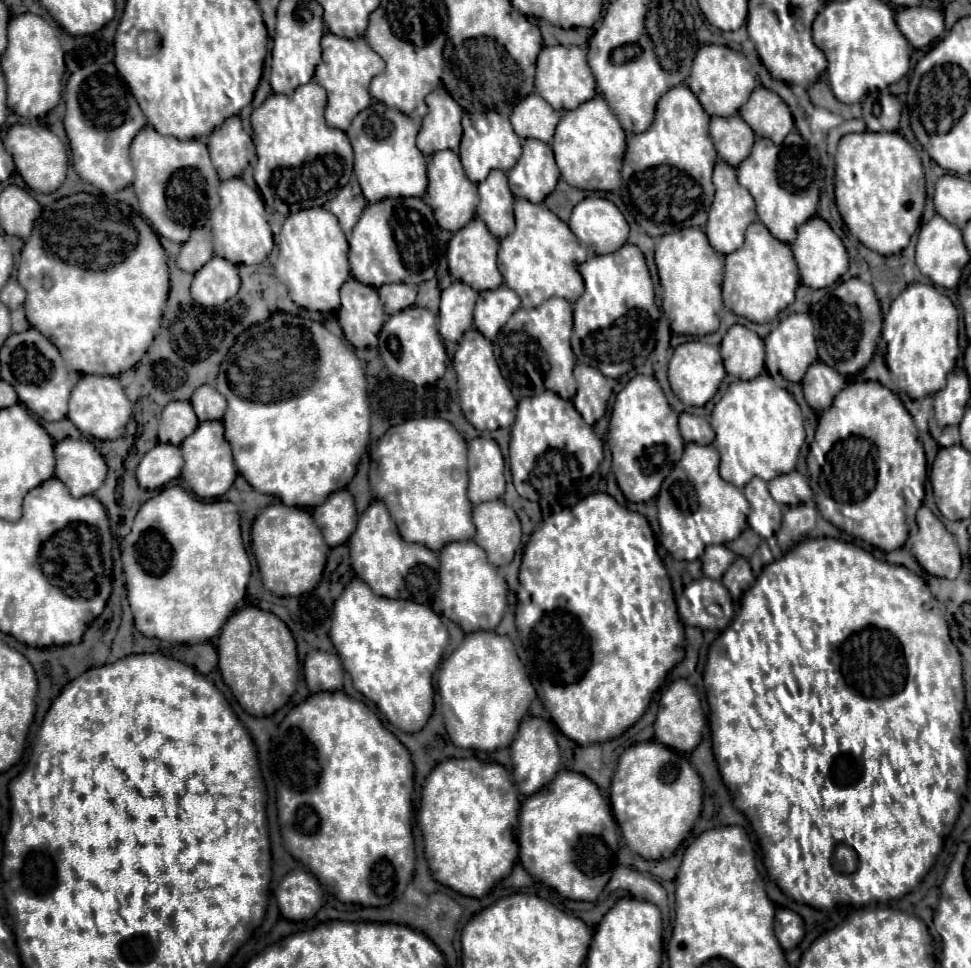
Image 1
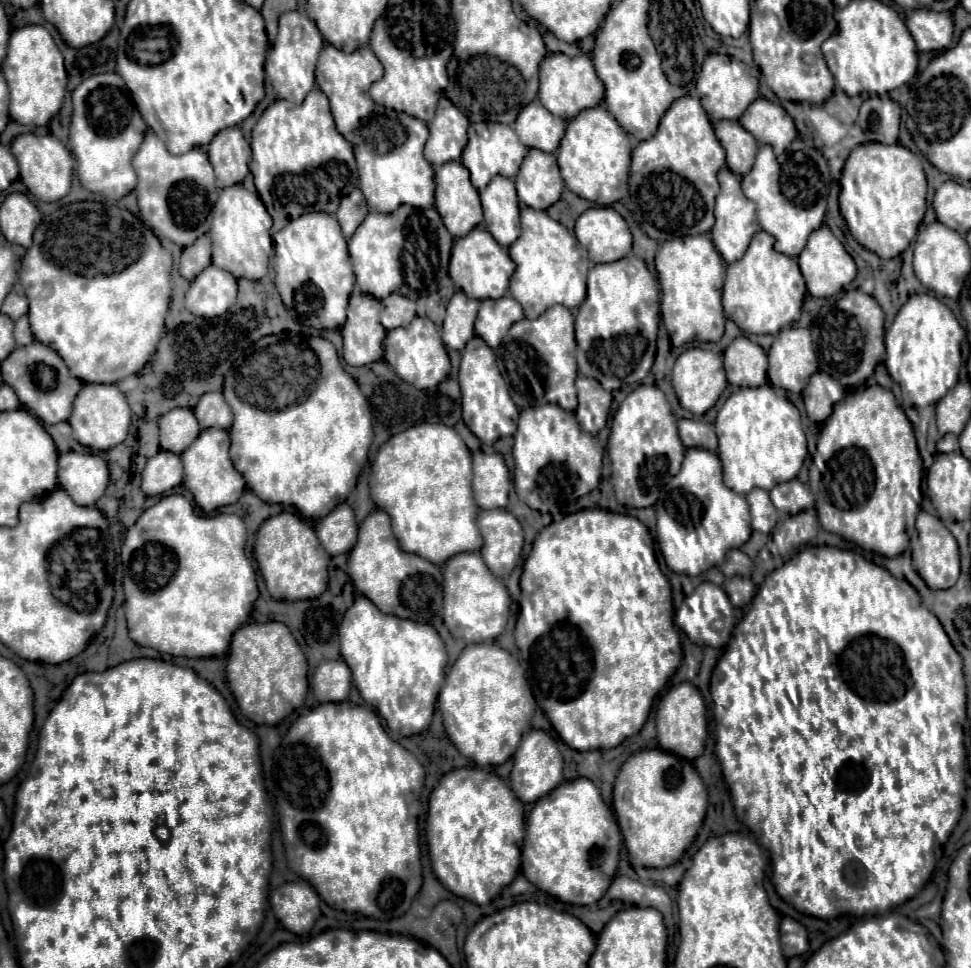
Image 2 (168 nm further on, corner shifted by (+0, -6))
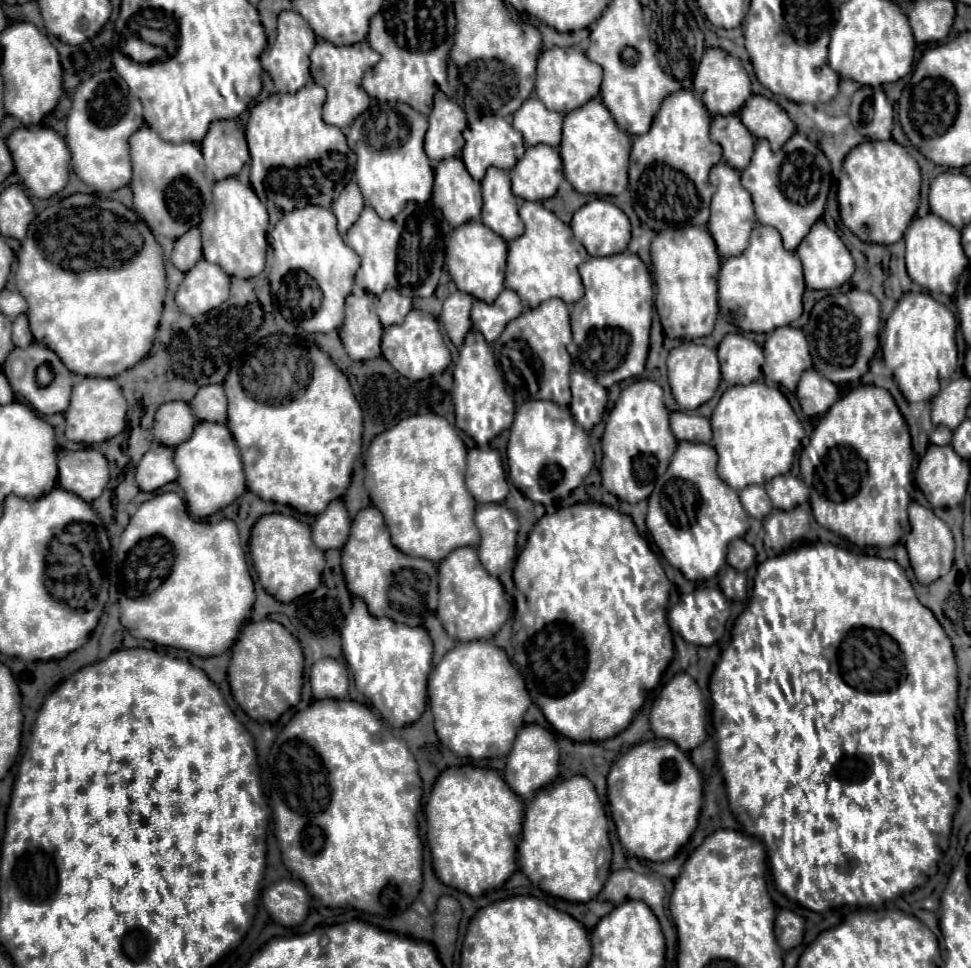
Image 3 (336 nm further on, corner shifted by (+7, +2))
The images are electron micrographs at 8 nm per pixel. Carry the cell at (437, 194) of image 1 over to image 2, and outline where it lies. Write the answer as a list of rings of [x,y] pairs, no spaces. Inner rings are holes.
[[[448,161],[436,169],[436,209],[448,227],[452,237],[464,237],[472,227],[482,223],[482,207],[480,197],[474,185],[470,183],[470,171],[460,161]]]

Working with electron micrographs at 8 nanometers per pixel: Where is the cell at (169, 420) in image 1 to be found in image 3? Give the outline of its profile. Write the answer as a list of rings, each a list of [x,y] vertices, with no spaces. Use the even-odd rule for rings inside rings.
[[[169,401],[163,403],[155,413],[155,439],[161,445],[177,447],[177,443],[183,443],[193,433],[197,419],[193,417],[191,409],[183,401]]]

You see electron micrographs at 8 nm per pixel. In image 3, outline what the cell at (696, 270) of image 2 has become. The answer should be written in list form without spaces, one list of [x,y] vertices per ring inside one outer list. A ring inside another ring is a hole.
[[[681,227],[677,231],[657,233],[651,243],[653,279],[657,285],[655,307],[663,331],[671,339],[707,337],[713,331],[717,307],[717,275],[719,255],[713,237],[705,227]]]

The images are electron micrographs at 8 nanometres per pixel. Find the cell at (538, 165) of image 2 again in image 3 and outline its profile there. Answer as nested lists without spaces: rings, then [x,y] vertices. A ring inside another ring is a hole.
[[[533,145],[511,171],[513,193],[525,201],[543,201],[557,193],[563,167],[557,147]]]

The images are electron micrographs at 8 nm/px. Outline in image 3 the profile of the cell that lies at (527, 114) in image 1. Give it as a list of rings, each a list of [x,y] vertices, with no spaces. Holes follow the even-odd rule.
[[[529,97],[515,113],[513,127],[523,135],[527,145],[545,143],[557,147],[561,143],[561,123],[563,115],[545,109],[537,97]]]

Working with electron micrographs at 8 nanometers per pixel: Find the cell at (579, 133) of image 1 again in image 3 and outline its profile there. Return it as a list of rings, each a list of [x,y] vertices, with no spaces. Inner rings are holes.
[[[599,97],[587,101],[583,107],[565,115],[563,139],[559,153],[563,159],[565,179],[585,195],[619,195],[627,189],[627,167],[629,167],[631,139],[621,131],[609,109]]]

